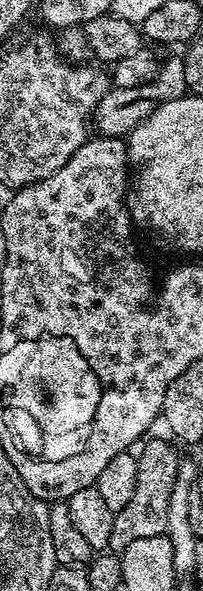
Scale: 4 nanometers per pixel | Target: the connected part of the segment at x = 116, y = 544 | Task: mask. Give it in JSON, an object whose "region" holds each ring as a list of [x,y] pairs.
{"region":[[[151,438],[138,447],[136,488],[133,491],[133,496],[130,497],[129,504],[126,504],[122,510],[115,512],[110,545],[112,551],[122,552],[133,540],[167,533],[169,496],[173,492],[177,468],[181,461],[181,455],[171,446],[173,445],[170,441]]]}

